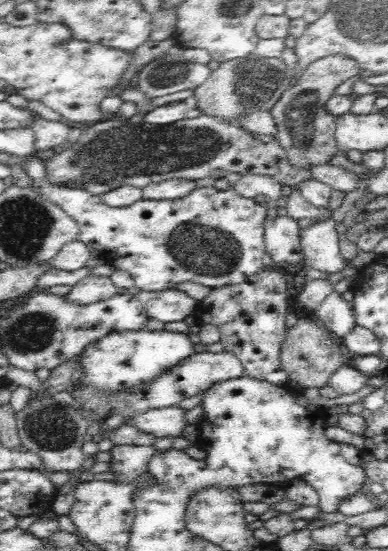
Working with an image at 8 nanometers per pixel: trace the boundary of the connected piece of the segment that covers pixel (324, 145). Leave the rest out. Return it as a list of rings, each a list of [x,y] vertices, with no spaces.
[[[344,54],[327,55],[316,59],[306,70],[302,71],[302,75],[294,81],[288,91],[272,106],[270,112],[277,129],[277,141],[286,150],[289,162],[294,167],[310,170],[310,167],[314,165],[328,164],[328,161],[336,155],[336,151],[339,150],[335,142],[335,119],[337,117],[334,117],[326,109],[325,105],[334,97],[335,89],[341,83],[344,83],[346,79],[354,77],[357,74],[357,70],[358,62]]]

